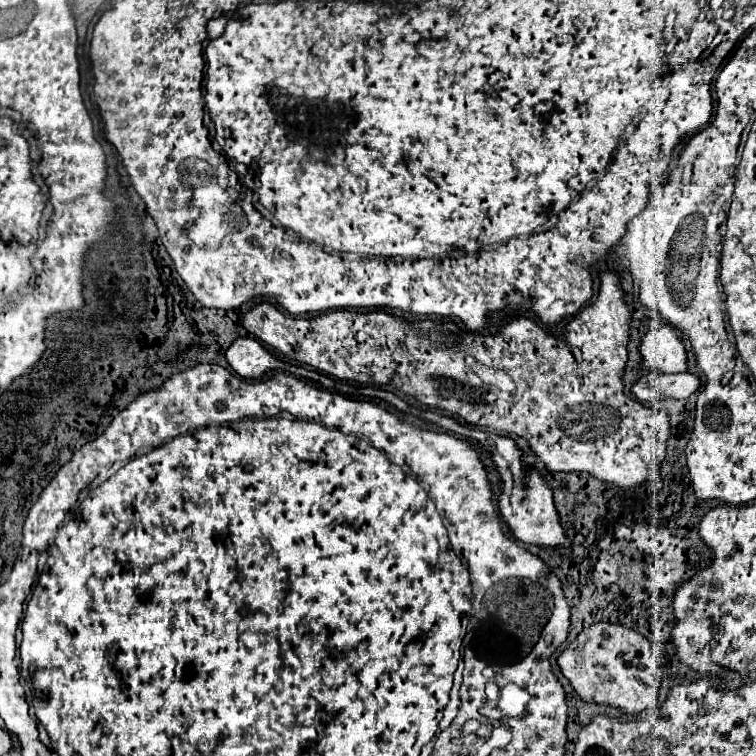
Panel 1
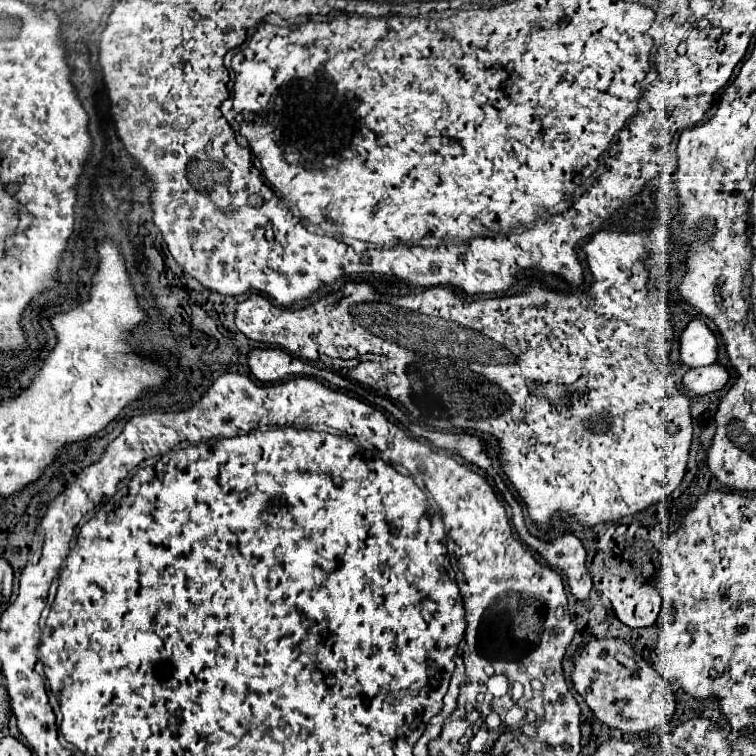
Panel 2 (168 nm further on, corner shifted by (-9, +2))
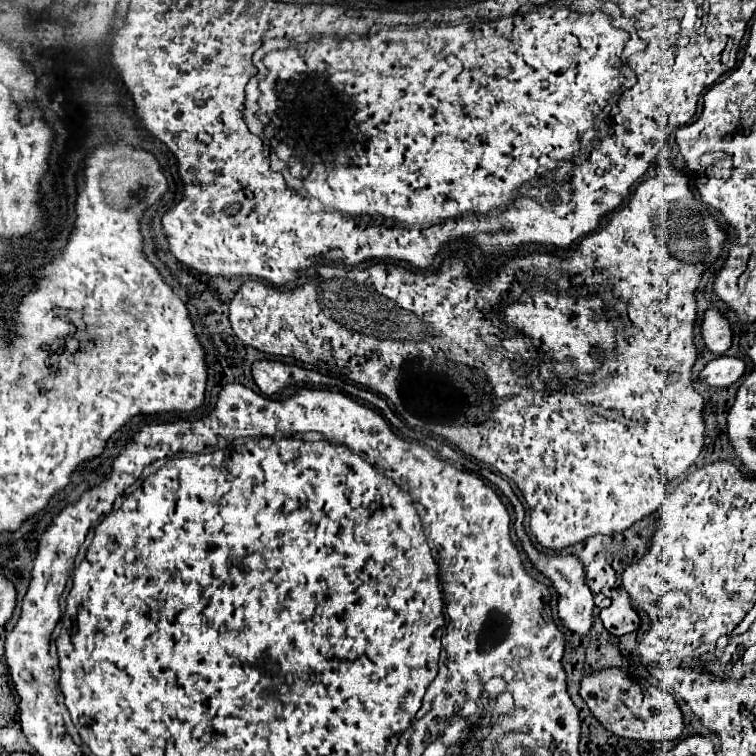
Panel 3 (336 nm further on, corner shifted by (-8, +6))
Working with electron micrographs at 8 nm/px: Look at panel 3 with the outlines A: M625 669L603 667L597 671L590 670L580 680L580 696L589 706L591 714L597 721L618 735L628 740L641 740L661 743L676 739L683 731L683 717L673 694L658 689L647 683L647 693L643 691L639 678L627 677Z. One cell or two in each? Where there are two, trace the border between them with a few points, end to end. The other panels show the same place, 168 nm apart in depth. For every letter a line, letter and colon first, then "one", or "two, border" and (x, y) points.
A: one

